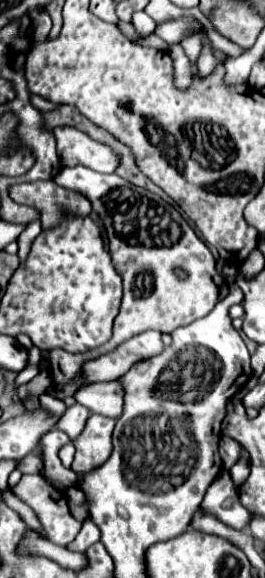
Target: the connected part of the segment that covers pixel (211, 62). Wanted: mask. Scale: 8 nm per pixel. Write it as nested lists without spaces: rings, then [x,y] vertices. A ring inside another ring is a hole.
[[[199,27],[199,31],[193,31],[193,33],[189,33],[189,35],[195,35],[195,33],[201,33],[201,45],[203,45],[201,55],[199,55],[197,63],[195,63],[195,67],[197,67],[197,77],[199,77],[199,79],[205,79],[205,77],[209,77],[209,73],[215,71],[217,65],[223,65],[225,61],[221,61],[221,59],[215,57],[215,47],[213,47],[211,39],[207,37],[205,27]]]

